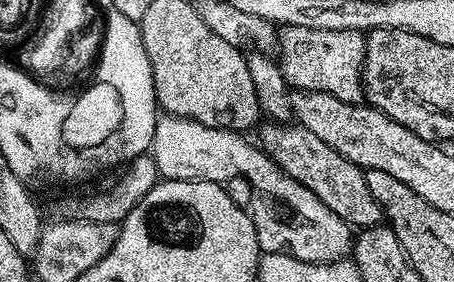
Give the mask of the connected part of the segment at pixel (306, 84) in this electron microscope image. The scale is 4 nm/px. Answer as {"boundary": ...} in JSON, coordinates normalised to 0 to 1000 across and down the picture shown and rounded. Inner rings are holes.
{"boundary":[[[626,92],[612,110],[610,216],[634,305],[652,323],[716,326],[742,340],[742,355],[797,365],[806,152],[806,131],[793,113],[716,113],[716,99]]]}

